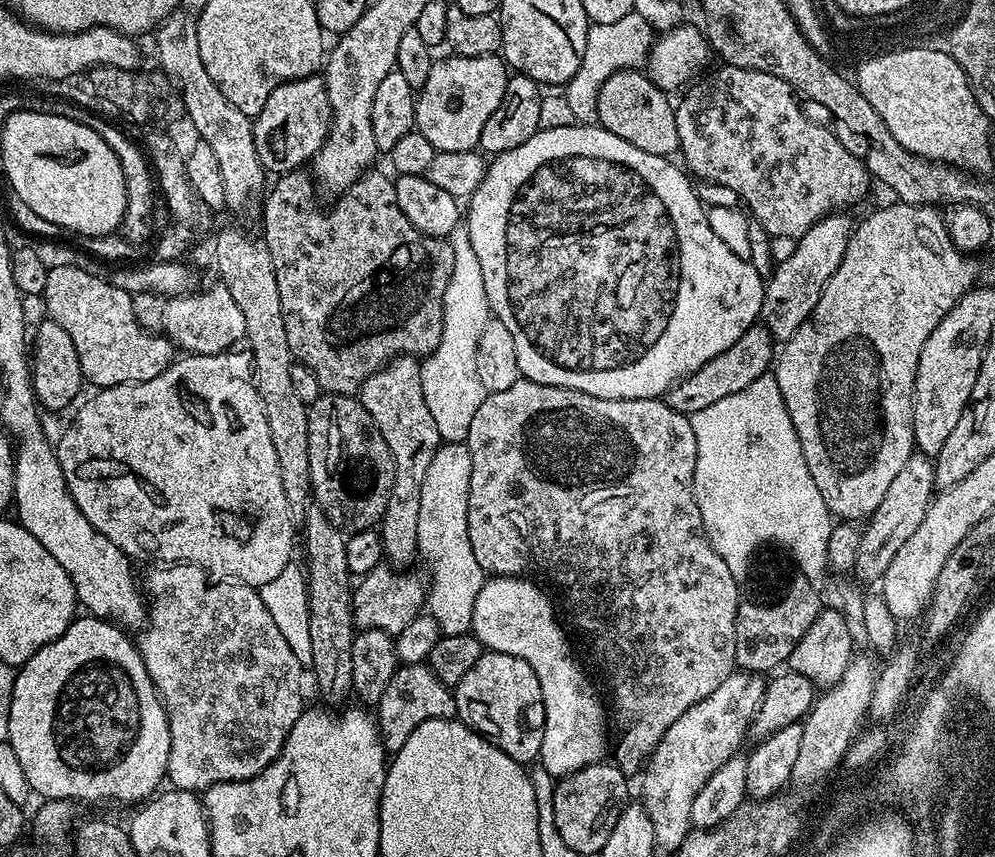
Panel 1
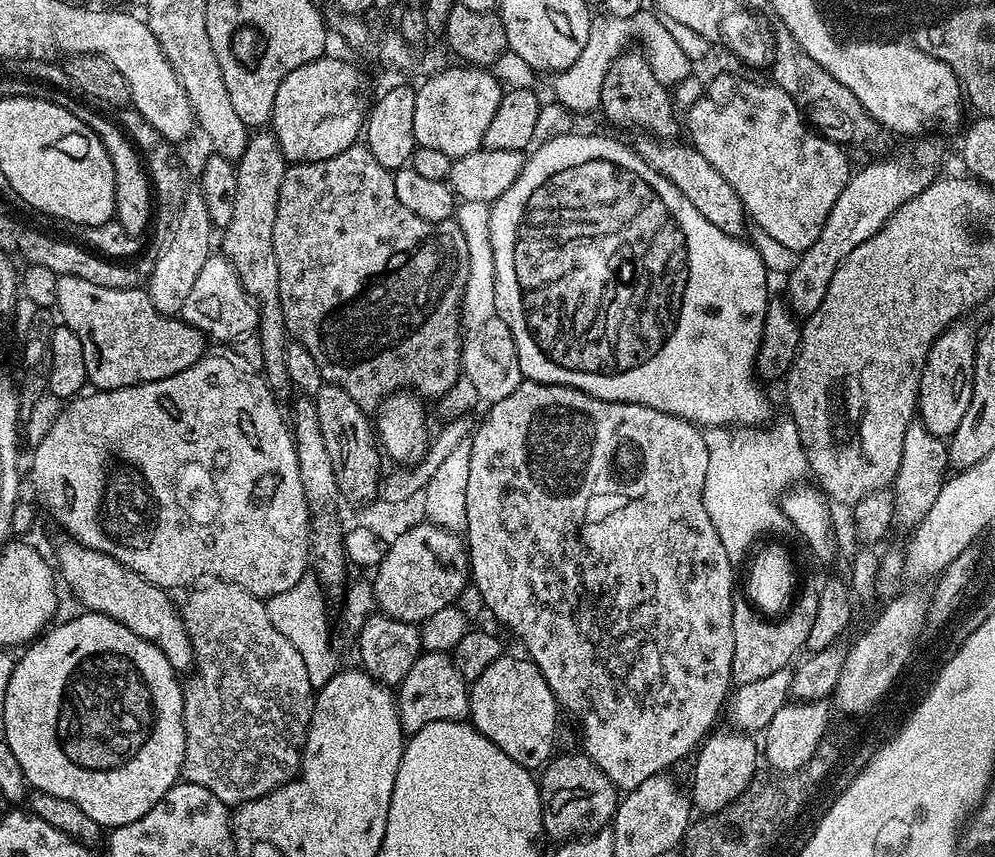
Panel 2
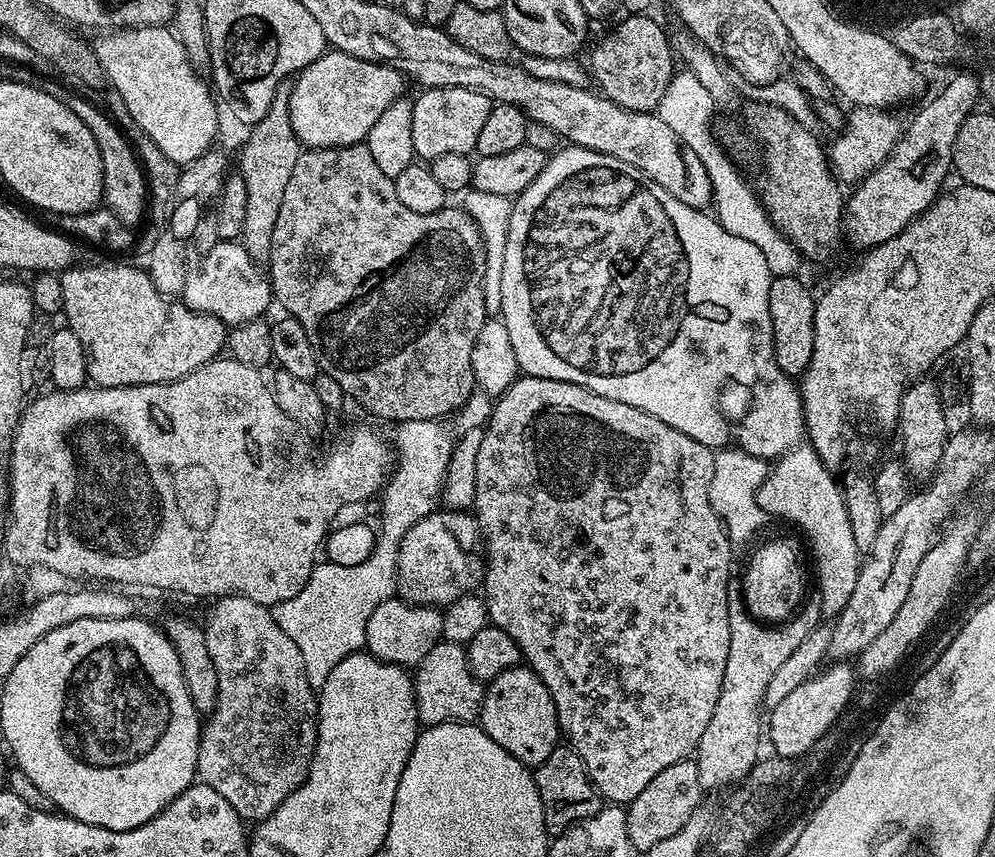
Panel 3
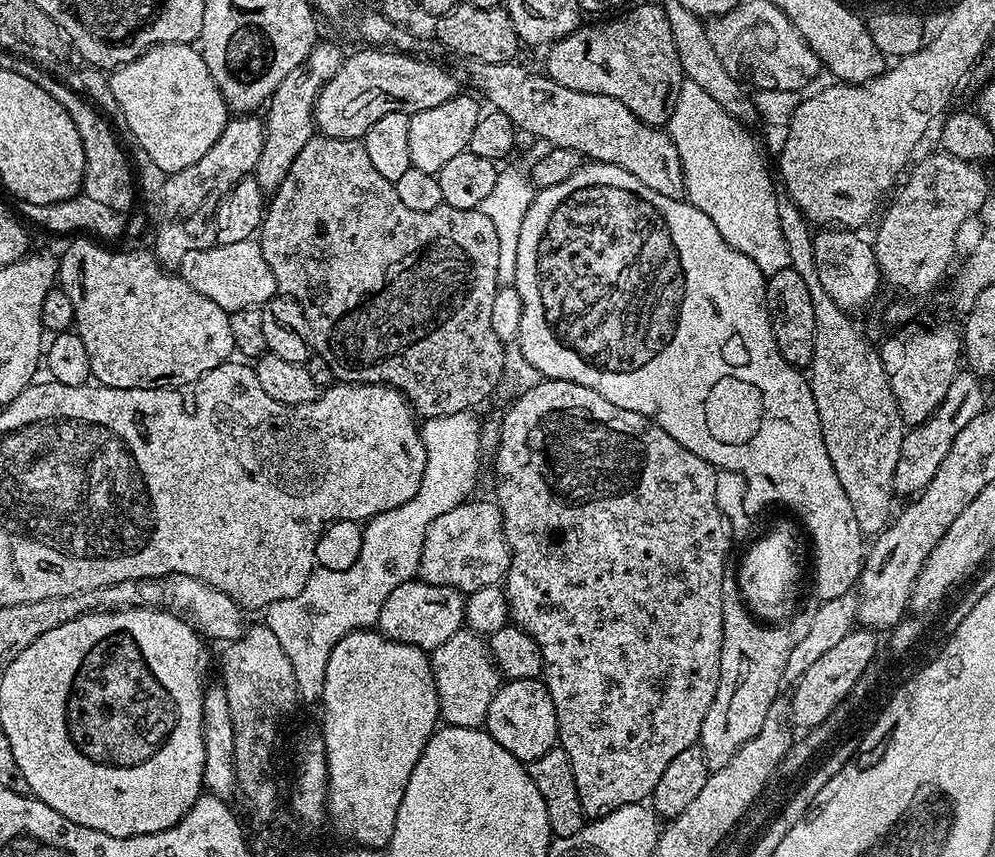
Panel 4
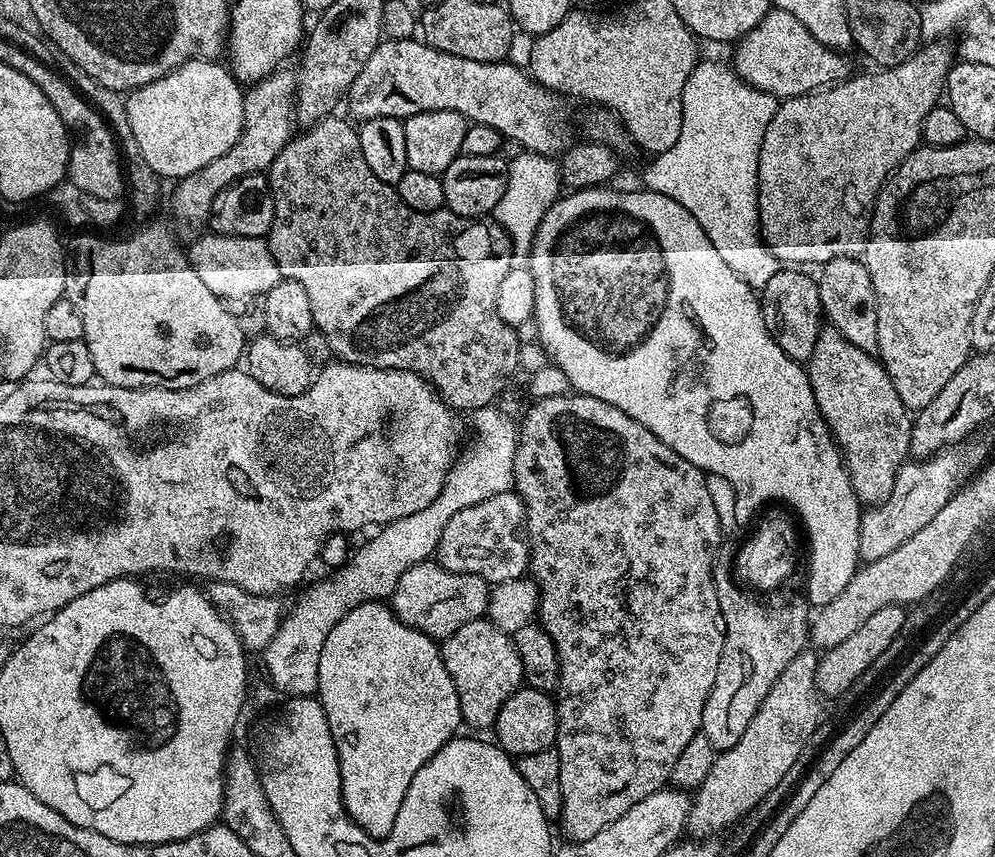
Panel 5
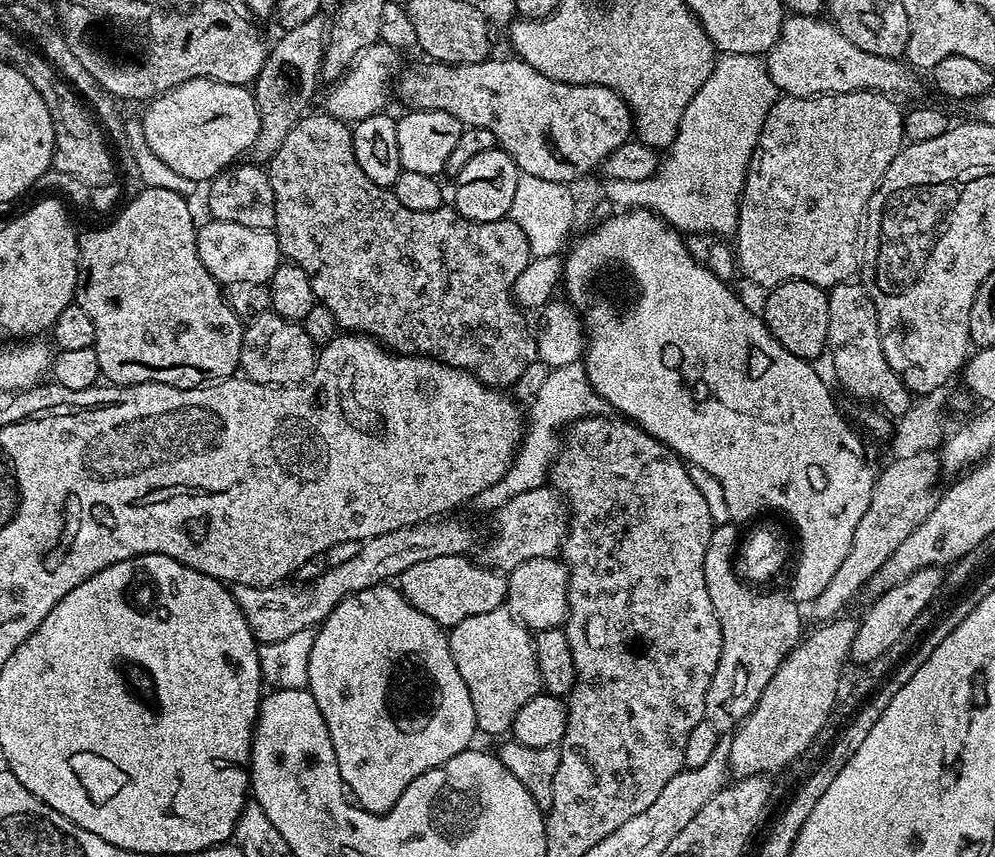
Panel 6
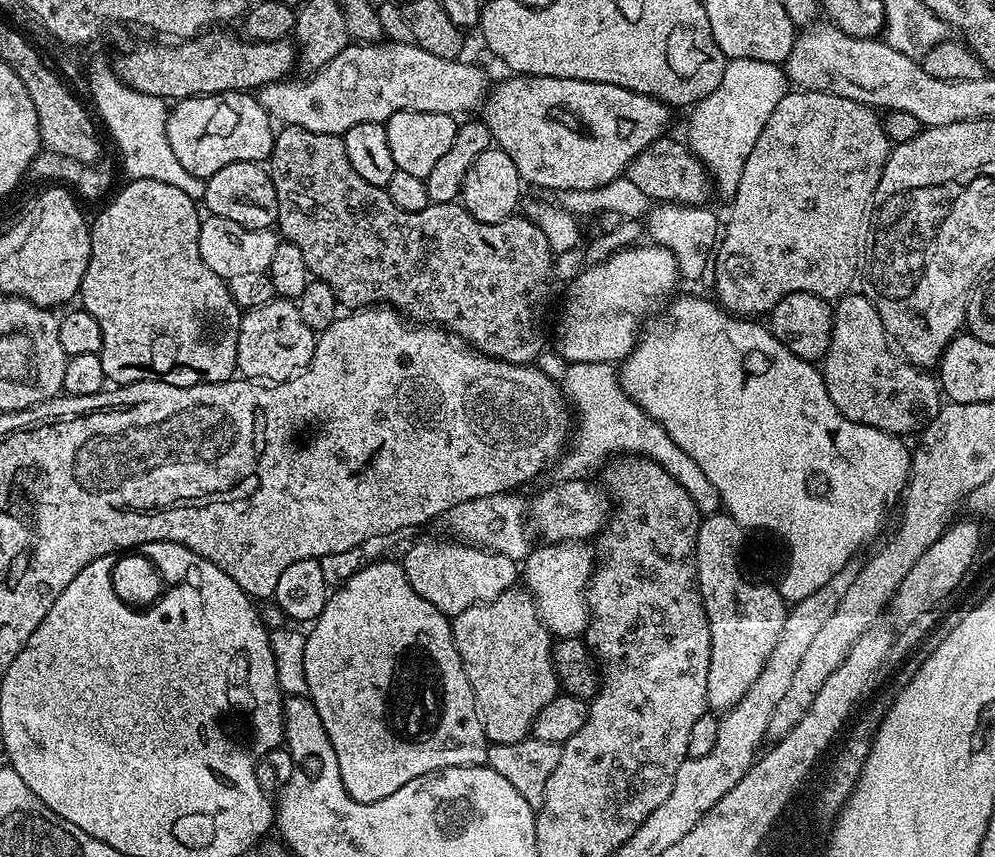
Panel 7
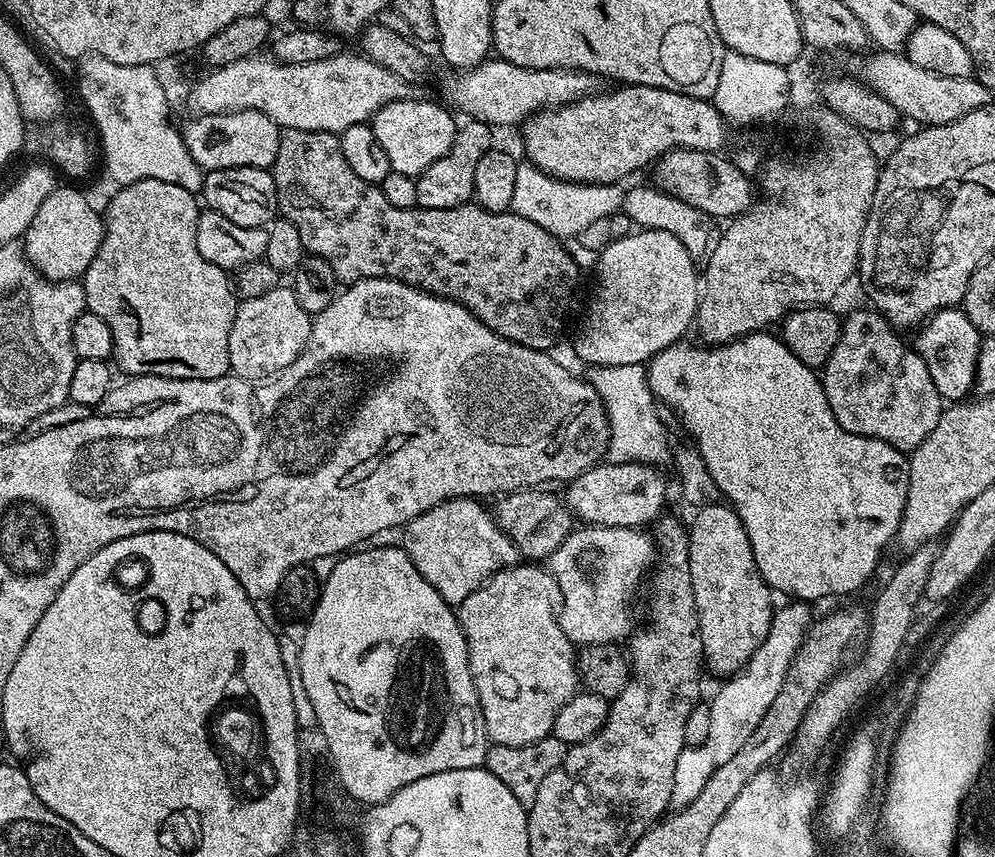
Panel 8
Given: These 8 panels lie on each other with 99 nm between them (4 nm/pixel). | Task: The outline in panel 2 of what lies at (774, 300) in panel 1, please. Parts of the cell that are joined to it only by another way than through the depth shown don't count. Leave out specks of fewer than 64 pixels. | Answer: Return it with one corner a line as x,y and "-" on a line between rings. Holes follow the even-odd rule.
932,138
911,141
912,156
904,152
901,156
876,158
873,164
857,172
855,169
849,175
848,185
842,194
838,194
838,202
834,202
822,226
822,234
818,234
816,241
805,252
799,253
796,265
787,273
786,303
797,317
807,318
814,314
814,310
818,310
818,306
822,306
822,298
826,298
826,289
830,286
830,278
834,278
834,270
842,266
854,246
862,246
866,238
874,238
874,234
903,204
918,198
918,194
922,194
922,190
929,188
941,175
940,163
944,160
944,148
938,141
928,139

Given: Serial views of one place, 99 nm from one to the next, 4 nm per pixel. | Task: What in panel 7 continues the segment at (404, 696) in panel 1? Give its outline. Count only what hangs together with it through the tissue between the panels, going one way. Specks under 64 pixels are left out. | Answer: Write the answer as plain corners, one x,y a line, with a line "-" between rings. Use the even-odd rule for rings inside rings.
510,587
498,598
462,610
451,622
486,738
494,744
529,739
538,710
558,694
552,661
554,640
540,621
531,594
523,587

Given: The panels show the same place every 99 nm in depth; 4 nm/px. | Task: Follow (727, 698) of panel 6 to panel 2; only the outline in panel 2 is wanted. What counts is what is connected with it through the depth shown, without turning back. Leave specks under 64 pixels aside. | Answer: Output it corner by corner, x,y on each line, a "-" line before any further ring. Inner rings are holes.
805,587
802,594
796,597
796,601
795,611
783,617
782,622
778,624
750,610
750,606
746,606
746,598
743,594
733,595
734,666
732,667
732,679
737,685
749,684
760,678
766,678
766,674
774,674
774,670
789,667
793,663
791,660
795,661
801,655
800,647
803,649
807,645
810,630
814,626
814,618
818,618
820,588
-
716,730
711,733
699,745
695,753
696,765
692,768
692,788
690,787
690,799
695,811
700,814
717,812
723,808
729,808
750,786
750,782
758,775
756,768
756,756
758,760
758,744
751,735
739,730
727,730
720,732

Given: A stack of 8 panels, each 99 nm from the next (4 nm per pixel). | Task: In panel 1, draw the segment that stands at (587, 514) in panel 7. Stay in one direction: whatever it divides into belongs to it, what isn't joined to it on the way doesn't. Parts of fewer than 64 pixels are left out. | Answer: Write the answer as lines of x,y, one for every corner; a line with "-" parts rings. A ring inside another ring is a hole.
381,562
374,570
359,577
358,583
352,590
352,622
357,629
377,628
396,637
399,632
406,630
414,618
418,618
426,608
426,580
415,576
412,570
397,570
387,563

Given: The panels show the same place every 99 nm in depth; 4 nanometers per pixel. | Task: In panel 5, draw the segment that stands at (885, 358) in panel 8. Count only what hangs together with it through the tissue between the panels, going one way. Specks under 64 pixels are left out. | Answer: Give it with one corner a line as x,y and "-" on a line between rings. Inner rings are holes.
843,256
826,262
819,269
818,283
820,285
820,306
827,323
837,328
842,337
848,339
854,346
868,353
875,353
878,342
878,306
874,298
874,282
870,282
870,274
866,270
863,259

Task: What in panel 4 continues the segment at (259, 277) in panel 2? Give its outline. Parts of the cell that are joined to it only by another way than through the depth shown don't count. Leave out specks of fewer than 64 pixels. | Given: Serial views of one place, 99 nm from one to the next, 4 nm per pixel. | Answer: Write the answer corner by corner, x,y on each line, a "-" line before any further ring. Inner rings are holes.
318,42
310,50
300,67
290,70
282,82
278,82
278,90
274,90
272,99
266,105
268,116
264,120
264,145
262,154
254,162
254,175
258,186
265,194
276,192
282,186
282,178
290,174
290,166
294,166
294,158
298,158
298,150
306,146
306,142
314,135
314,117
316,115
316,99
324,89
324,81
334,78
346,59
336,44

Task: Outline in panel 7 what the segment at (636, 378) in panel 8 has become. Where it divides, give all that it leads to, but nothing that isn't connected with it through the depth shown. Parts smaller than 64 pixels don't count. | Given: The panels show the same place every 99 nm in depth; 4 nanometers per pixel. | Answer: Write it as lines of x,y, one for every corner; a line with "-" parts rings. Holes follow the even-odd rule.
578,362
565,367
562,391
567,403
580,415
580,421
575,421
574,435
567,445
566,451
554,465
555,479
588,480
591,472
599,473
614,454
630,456
645,456
653,460
690,498
694,498
694,506
698,506
701,517
712,516
721,511
720,495
718,490
702,474
702,466
666,434
666,430
650,414
642,411
638,405
624,392
620,384
617,369
606,362

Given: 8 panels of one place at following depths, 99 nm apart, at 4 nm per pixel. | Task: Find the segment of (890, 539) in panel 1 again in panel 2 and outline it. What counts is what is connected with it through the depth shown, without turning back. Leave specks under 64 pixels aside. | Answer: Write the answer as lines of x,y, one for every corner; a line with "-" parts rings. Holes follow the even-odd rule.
922,423
911,424
906,430
906,438
902,438
902,462
894,481
895,523
907,530
915,529
922,518
930,514
930,506
934,506
934,501
938,499
949,472
947,443
941,437
930,434

